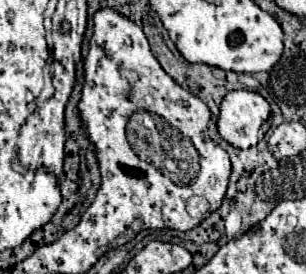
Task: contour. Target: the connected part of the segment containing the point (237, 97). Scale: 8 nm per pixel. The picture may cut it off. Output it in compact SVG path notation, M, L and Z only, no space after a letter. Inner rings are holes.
M250 90L228 92L220 104L218 132L234 148L246 150L268 130L270 104Z

